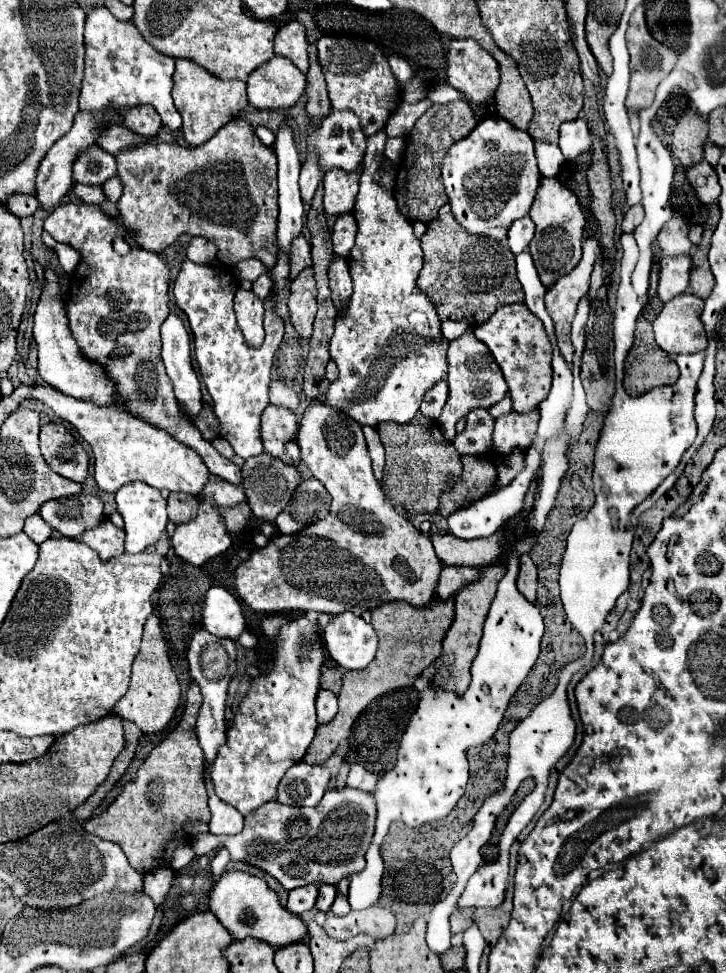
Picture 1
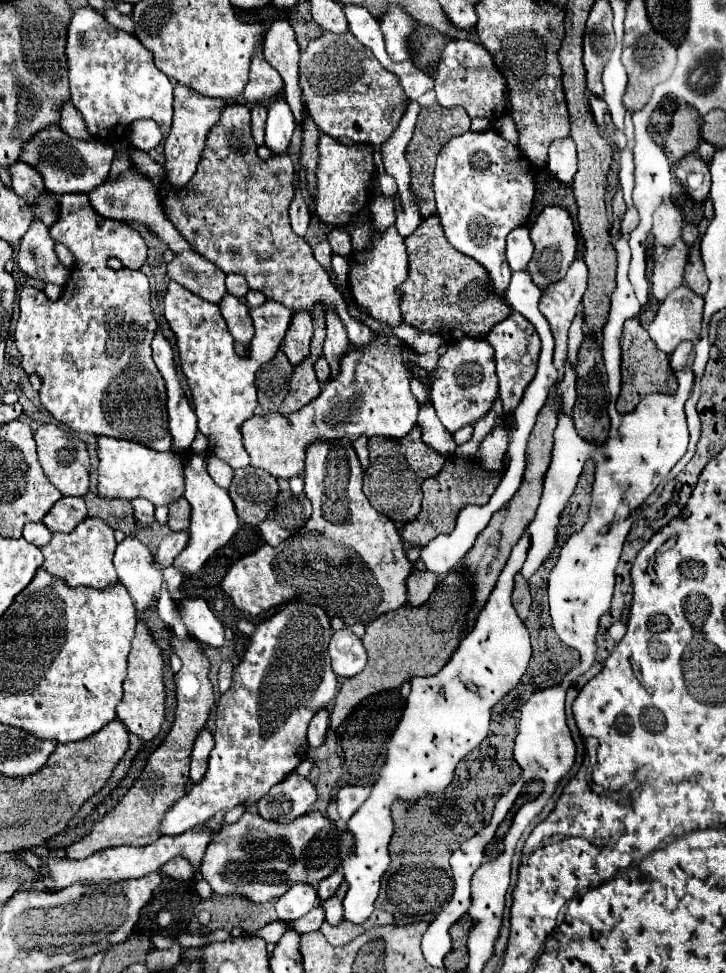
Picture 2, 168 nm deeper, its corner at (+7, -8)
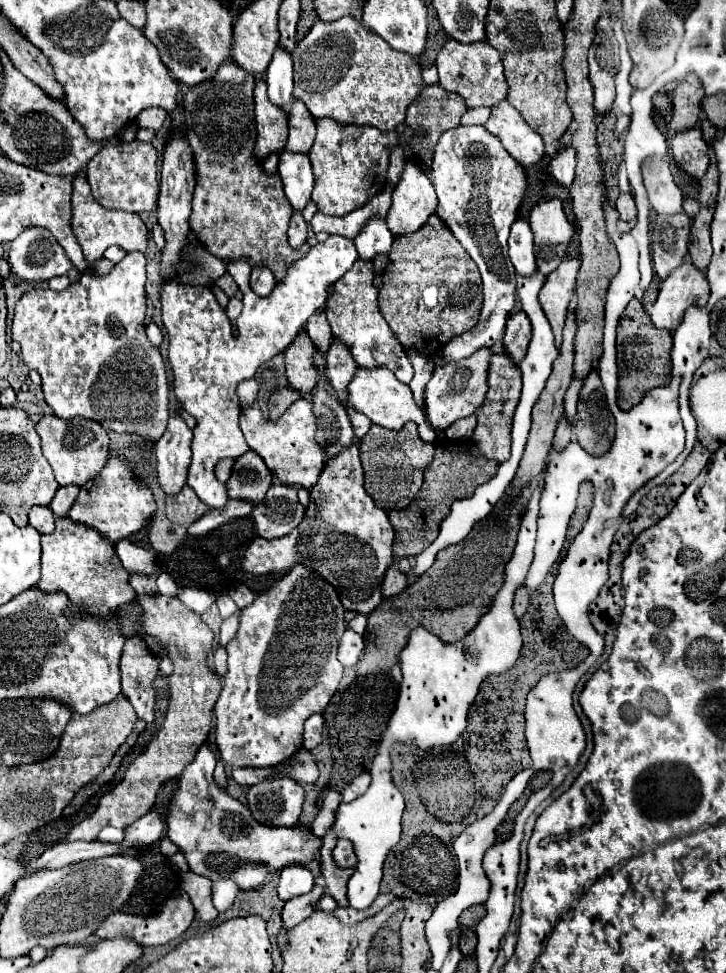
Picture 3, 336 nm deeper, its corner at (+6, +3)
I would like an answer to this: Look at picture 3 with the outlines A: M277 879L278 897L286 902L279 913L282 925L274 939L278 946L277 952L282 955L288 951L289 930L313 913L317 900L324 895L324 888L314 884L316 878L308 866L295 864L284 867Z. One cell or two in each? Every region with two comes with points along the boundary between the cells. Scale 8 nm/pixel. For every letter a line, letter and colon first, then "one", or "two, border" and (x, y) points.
A: two, border (314, 884), (308, 891), (290, 898), (286, 902)

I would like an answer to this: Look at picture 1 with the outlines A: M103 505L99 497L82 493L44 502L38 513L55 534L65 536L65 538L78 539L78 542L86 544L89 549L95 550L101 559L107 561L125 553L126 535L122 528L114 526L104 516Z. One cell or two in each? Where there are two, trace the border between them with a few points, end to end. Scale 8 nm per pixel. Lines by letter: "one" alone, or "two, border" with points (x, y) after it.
A: two, border (106, 518), (95, 527), (89, 528), (78, 539)

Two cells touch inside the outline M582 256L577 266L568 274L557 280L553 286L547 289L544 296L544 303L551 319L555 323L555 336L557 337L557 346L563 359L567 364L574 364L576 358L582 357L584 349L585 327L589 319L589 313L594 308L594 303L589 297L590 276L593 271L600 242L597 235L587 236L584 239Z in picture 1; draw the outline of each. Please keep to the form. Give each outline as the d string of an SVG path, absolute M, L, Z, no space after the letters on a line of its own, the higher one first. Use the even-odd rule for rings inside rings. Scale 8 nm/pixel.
M597 235L587 236L582 243L582 256L577 266L575 266L571 272L561 277L560 280L557 280L553 286L549 287L544 296L544 303L547 312L555 323L554 329L555 336L557 337L557 346L559 346L558 348L561 356L563 356L565 362L569 365L574 364L576 360L574 355L575 349L571 340L572 322L575 317L579 301L581 301L581 299L589 292L591 272L593 271L598 251L600 250L600 242L598 241Z
M586 294L578 303L575 317L572 322L571 340L574 346L575 358L582 357L584 349L585 327L589 319L589 313L594 308L594 303L591 301L589 294Z

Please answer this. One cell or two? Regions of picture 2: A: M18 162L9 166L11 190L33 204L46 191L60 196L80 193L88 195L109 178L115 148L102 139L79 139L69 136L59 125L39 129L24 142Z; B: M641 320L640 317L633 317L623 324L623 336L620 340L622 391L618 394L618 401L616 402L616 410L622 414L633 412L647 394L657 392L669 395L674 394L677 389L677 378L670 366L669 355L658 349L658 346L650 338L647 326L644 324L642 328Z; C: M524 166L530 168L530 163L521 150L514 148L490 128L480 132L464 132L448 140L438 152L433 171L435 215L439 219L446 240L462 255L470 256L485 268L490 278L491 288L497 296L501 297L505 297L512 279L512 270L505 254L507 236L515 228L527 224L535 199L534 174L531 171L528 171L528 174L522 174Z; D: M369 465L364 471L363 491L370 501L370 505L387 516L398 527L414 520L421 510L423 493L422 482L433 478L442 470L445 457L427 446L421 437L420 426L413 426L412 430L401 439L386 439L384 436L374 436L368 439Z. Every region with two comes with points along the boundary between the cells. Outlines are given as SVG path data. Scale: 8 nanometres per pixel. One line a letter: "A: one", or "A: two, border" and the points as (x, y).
A: two, border (18, 162), (21, 161), (31, 166), (40, 176), (42, 186), (46, 190)
B: one
C: one
D: one

